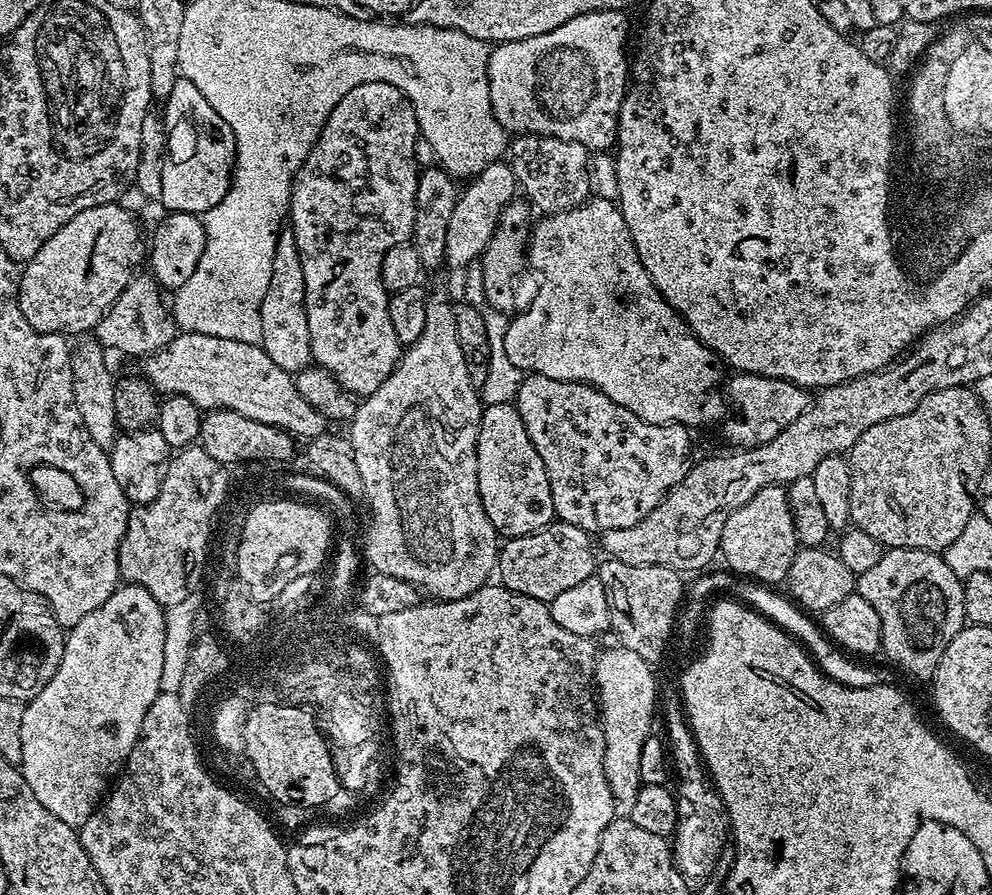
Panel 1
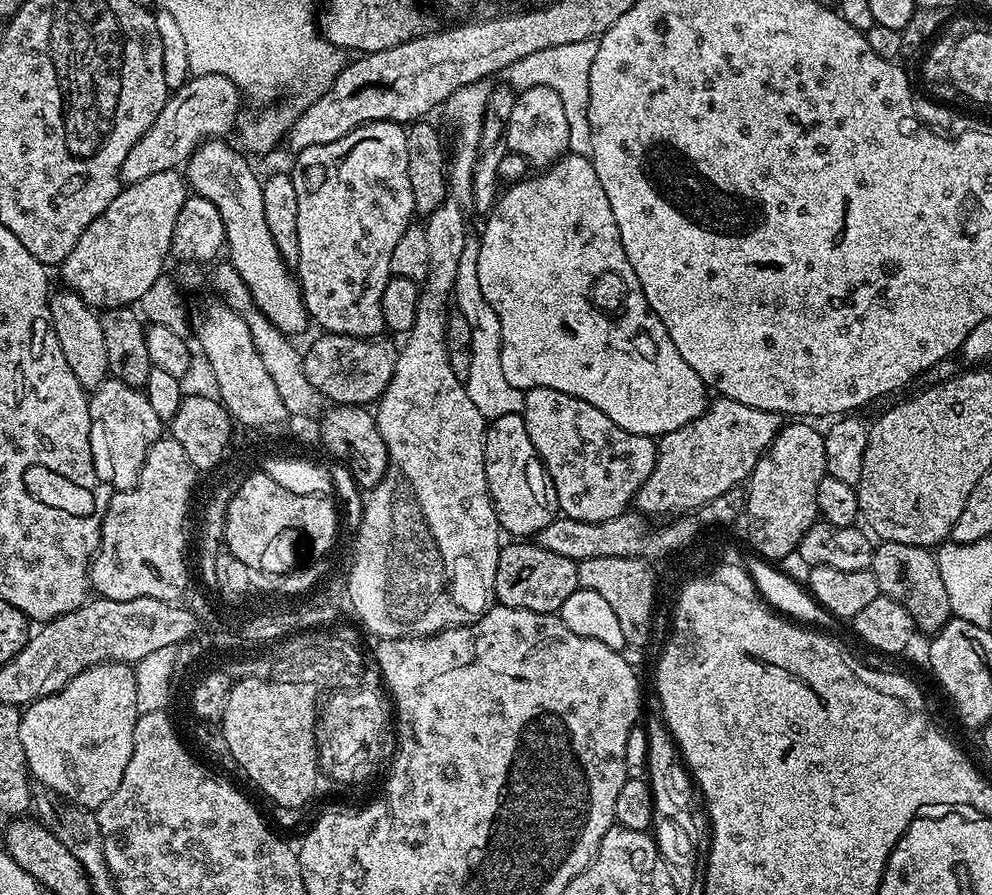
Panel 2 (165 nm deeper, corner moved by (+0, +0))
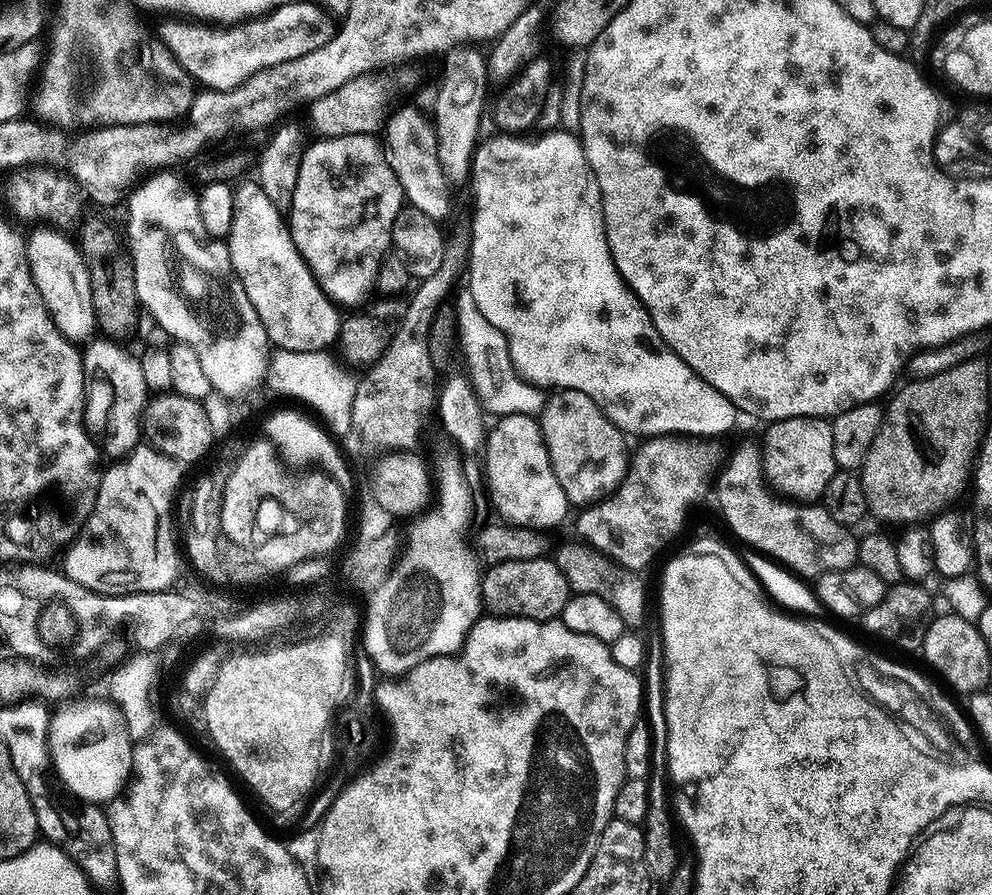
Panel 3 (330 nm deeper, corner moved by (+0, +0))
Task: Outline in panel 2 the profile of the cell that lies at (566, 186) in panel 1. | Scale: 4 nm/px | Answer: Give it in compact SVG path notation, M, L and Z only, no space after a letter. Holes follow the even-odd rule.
M536 84L533 88L524 88L514 102L514 110L510 110L508 123L504 125L504 142L508 152L516 152L528 160L533 169L543 170L550 164L555 164L561 156L568 152L568 139L572 121L566 114L562 98L558 98L558 90L548 84Z

